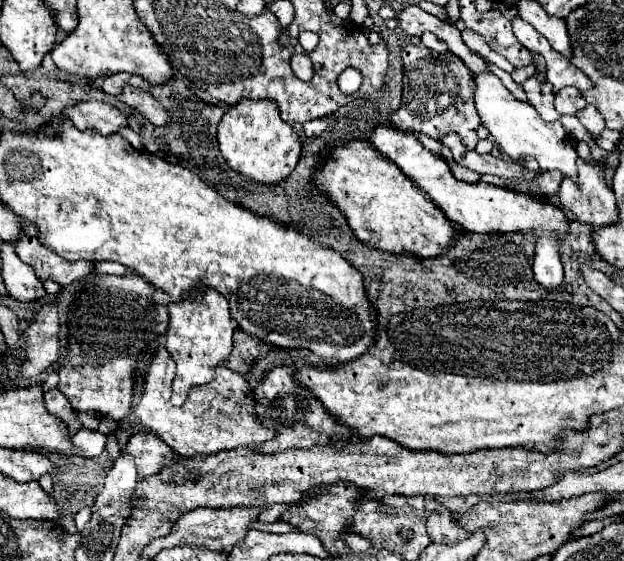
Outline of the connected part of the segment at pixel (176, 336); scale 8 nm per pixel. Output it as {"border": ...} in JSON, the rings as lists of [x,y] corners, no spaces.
{"border":[[[154,288],[154,302],[168,306],[170,324],[166,332],[166,348],[176,362],[176,378],[174,390],[186,392],[192,386],[208,384],[214,380],[214,368],[232,352],[232,332],[236,330],[236,322],[230,316],[228,300],[216,292],[214,288],[204,288],[192,300],[172,302],[160,288]]]}

